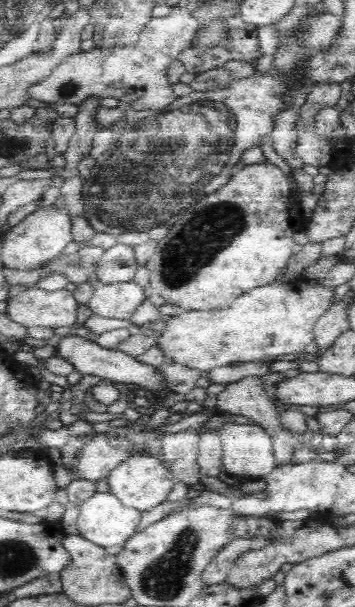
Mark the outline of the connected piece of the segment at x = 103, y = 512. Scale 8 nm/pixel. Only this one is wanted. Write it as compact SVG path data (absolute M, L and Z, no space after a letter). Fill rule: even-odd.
M109 492L94 493L79 510L79 533L101 547L124 543L136 533L142 517L138 509L122 504Z

